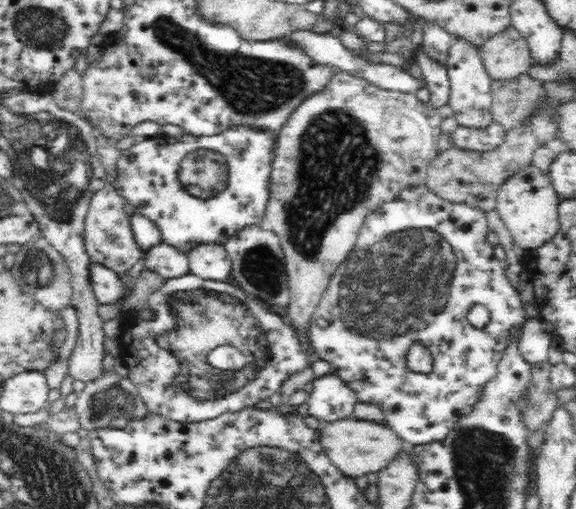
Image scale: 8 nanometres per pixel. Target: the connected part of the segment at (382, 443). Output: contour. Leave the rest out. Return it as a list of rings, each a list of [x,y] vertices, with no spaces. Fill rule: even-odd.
[[[352,416],[323,422],[316,431],[321,452],[328,458],[329,464],[352,479],[383,469],[385,462],[405,446],[390,427],[368,420],[356,420]]]

